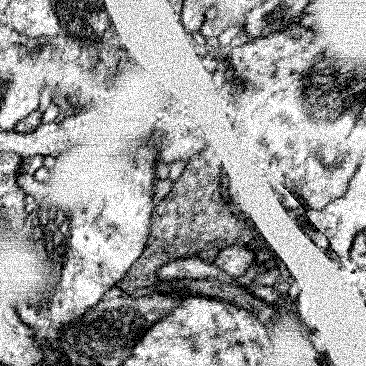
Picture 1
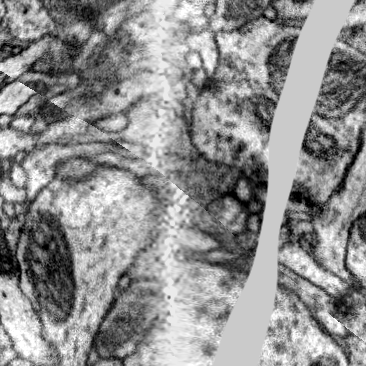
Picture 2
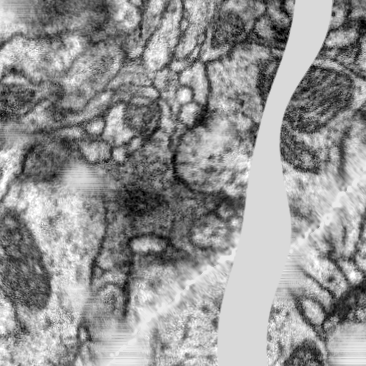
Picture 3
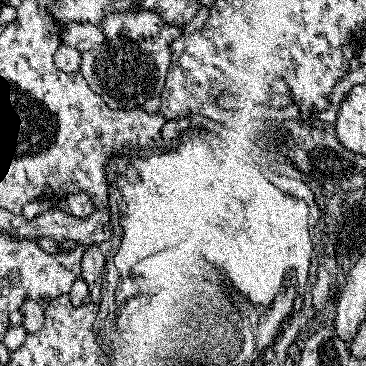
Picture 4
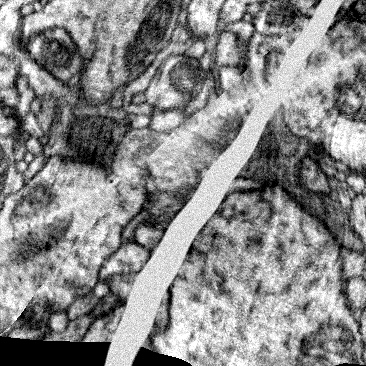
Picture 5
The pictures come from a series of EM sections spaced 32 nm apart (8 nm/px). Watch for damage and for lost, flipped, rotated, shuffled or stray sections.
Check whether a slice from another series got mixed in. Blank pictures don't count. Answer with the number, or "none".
4

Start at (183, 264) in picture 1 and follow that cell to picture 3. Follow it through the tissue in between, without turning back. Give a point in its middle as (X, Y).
(146, 246)

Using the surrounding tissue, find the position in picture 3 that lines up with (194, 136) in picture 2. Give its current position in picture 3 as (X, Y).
(177, 168)

